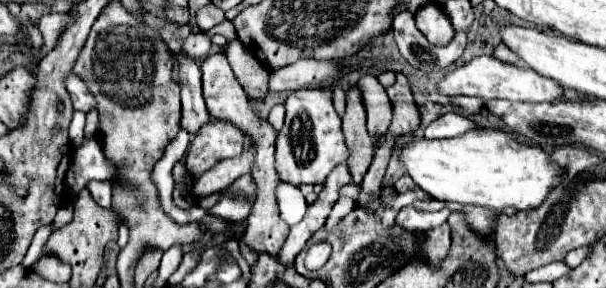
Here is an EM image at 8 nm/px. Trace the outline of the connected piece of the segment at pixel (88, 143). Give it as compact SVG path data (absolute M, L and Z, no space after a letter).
M83 139L83 143L75 149L71 167L67 171L65 183L69 187L69 195L79 193L85 189L85 183L99 179L99 181L113 181L115 167L105 159L103 149L93 139Z

